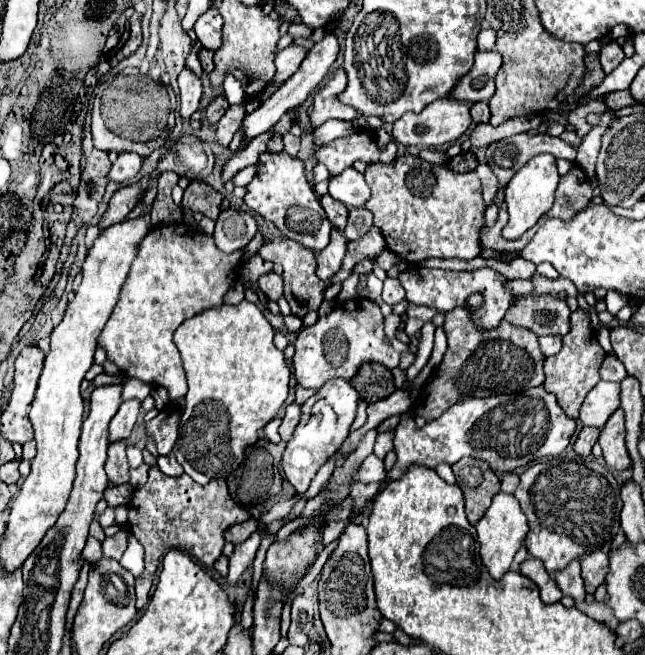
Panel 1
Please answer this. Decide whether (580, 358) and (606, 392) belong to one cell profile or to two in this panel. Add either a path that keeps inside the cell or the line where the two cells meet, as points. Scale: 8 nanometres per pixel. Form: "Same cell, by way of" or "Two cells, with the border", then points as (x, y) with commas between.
Two cells, with the border (579, 419), (579, 410), (586, 395), (601, 380)

